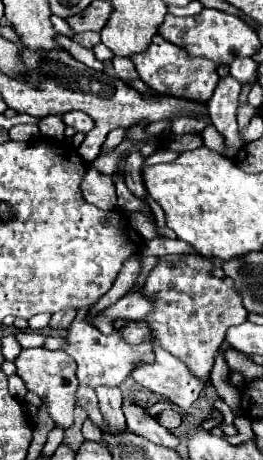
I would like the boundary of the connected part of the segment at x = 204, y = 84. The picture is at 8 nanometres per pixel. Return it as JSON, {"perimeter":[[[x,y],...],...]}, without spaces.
{"perimeter":[[[159,34],[153,38],[151,46],[141,52],[131,56],[135,62],[135,68],[139,72],[139,78],[155,92],[163,96],[175,96],[175,98],[185,98],[191,102],[201,102],[207,104],[213,96],[213,90],[219,82],[217,66],[207,60],[207,58],[191,58],[183,48],[173,46],[171,42],[163,40]]]}

